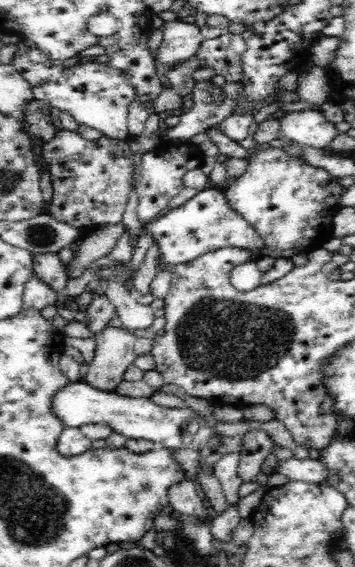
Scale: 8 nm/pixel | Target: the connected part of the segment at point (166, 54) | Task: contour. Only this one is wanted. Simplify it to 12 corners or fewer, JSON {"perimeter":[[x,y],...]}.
{"perimeter":[[177,17],[163,25],[155,61],[169,70],[205,40],[195,22]]}

